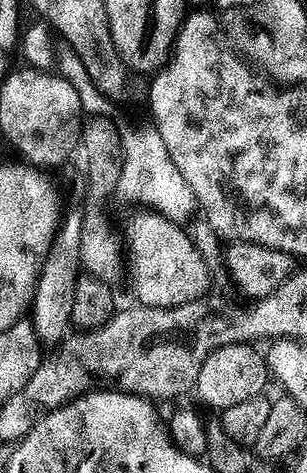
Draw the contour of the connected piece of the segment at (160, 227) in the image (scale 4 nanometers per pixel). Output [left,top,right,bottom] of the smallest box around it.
[124,209,212,307]

